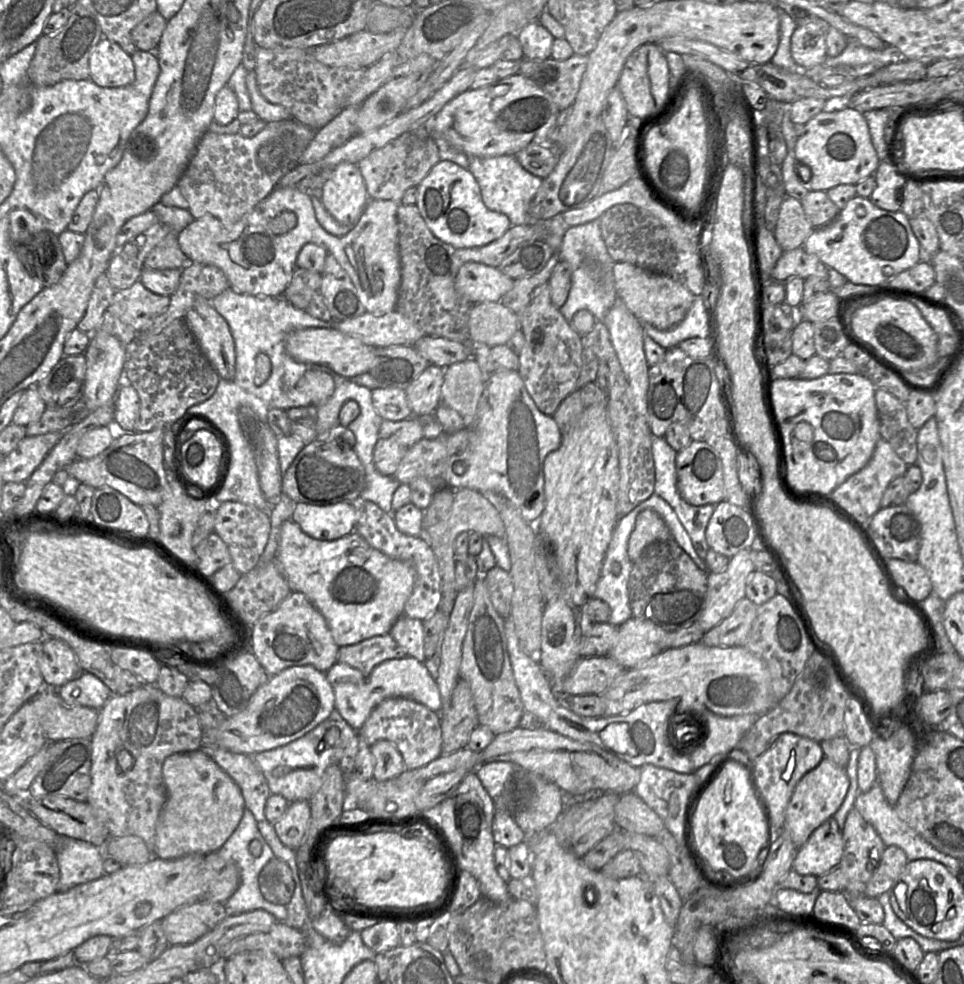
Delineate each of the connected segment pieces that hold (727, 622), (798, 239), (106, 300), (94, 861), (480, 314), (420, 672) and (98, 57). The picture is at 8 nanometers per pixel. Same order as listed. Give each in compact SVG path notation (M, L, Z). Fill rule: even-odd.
M742 598L732 613L704 634L701 641L708 647L743 647L756 618L757 606L748 598Z
M787 196L782 202L773 235L784 251L803 247L815 228L809 221L801 201Z
M107 271L102 273L96 280L92 290L87 309L79 321L77 329L88 334L95 332L109 308L116 290L111 285Z
M69 837L60 838L56 852L60 868L57 892L65 892L76 885L102 877L104 852L101 847Z
M480 302L469 309L469 340L489 347L507 345L519 329L516 313L501 302Z
M410 656L386 660L374 667L369 675L337 661L325 674L334 691L335 709L356 731L362 728L372 710L388 698L413 700L435 713L439 713L442 708L436 680L432 678L424 663Z
M102 37L89 58L89 71L89 79L106 88L128 86L135 80L132 55L105 37Z

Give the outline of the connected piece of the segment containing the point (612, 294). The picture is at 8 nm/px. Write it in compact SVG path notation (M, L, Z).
M600 218L585 224L568 227L557 252L559 261L566 261L571 267L571 286L565 303L560 307L563 317L570 322L581 309L590 311L596 318L604 318L613 306L617 294L613 278L614 260L609 255L601 235Z

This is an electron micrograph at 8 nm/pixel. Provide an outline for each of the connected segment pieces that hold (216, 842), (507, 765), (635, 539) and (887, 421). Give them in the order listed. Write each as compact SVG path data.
M201 749L168 756L162 766L166 802L155 829L154 856L163 860L219 850L244 814L245 802L233 779Z
M495 761L482 764L475 774L489 796L495 800L504 791L507 783L513 780L516 771L517 766L509 761Z
M646 509L638 514L628 540L627 553L635 562L650 544L670 540L671 533L663 519L654 511Z
M876 388L875 404L879 420L881 438L885 439L896 452L896 454L907 464L916 464L917 459L917 429L908 420L906 406L901 403L890 392Z

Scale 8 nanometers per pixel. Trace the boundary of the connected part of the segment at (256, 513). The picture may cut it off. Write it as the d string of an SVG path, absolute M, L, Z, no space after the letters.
M226 501L215 511L214 532L227 545L231 564L241 575L248 573L258 564L267 545L270 529L269 512L263 512L252 505Z

